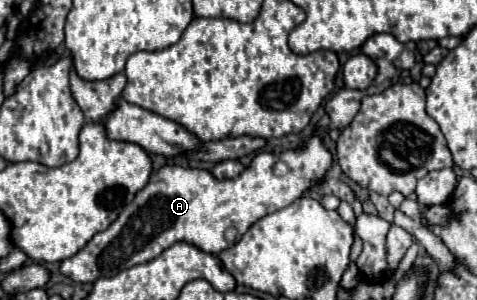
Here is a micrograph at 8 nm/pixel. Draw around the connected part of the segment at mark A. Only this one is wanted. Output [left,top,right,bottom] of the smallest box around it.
[60,135,332,283]

